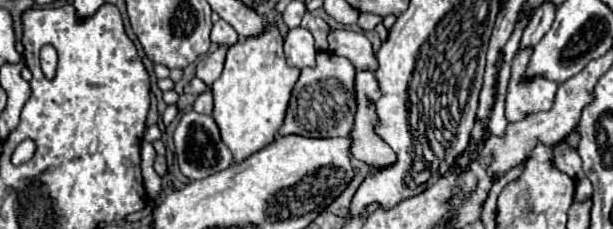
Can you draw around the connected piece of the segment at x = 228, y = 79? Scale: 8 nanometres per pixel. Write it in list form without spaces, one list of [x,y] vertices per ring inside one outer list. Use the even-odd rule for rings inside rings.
[[[269,24],[259,38],[247,38],[243,44],[237,42],[229,48],[223,74],[213,82],[211,92],[215,98],[213,120],[235,164],[277,138],[297,78],[299,70],[291,70],[291,66],[285,64],[283,38],[273,24]]]

